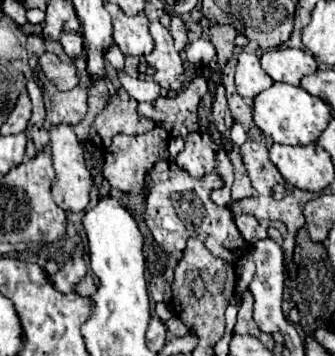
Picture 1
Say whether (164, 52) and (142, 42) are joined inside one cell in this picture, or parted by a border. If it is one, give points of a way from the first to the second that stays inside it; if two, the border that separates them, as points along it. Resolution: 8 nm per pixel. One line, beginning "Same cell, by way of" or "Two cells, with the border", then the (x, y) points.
Two cells, with the border (125, 56), (149, 55), (154, 50), (155, 43), (153, 37), (151, 36), (151, 32), (149, 32), (150, 19)

